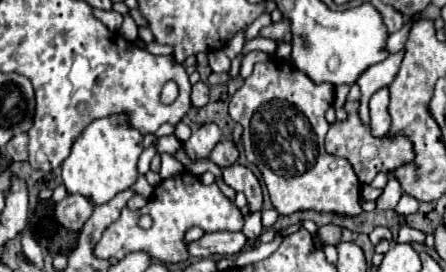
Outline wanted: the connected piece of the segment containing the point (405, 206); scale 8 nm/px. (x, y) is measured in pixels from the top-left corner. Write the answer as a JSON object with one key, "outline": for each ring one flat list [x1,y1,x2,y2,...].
{"outline":[[403,194,397,208,395,208,399,214,415,214,419,210,419,202,413,198,413,196,407,196]]}

